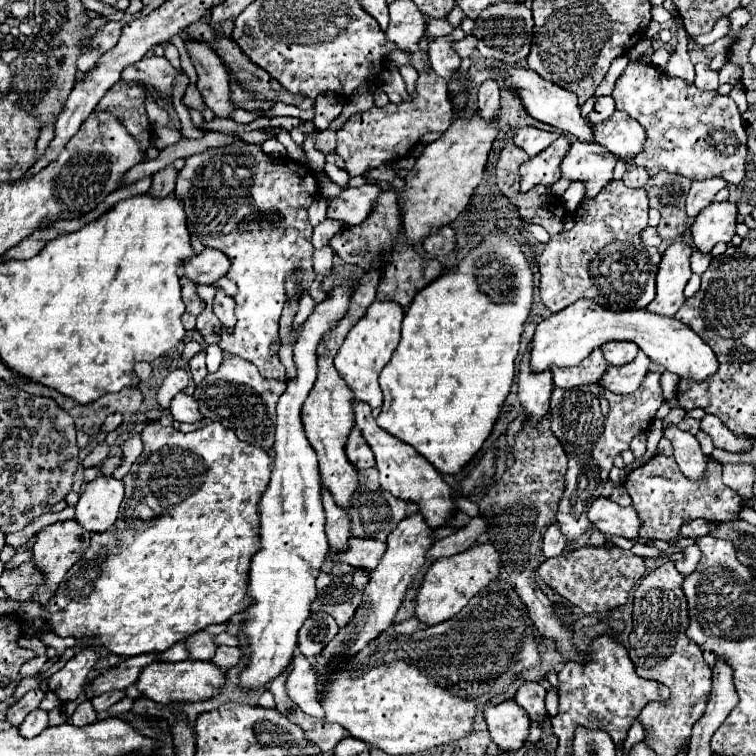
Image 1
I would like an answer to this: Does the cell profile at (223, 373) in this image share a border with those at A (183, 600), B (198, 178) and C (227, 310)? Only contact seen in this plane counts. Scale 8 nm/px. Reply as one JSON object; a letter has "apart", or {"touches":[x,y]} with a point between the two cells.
{"A":{"touches":[238,438]},"B":{"touches":[257,368]},"C":"apart"}

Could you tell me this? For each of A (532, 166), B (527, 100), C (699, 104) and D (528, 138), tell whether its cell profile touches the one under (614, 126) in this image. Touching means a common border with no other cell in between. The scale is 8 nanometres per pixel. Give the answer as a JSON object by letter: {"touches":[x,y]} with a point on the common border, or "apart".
{"A":"apart","B":{"touches":[592,132]},"C":{"touches":[639,124]},"D":"apart"}

